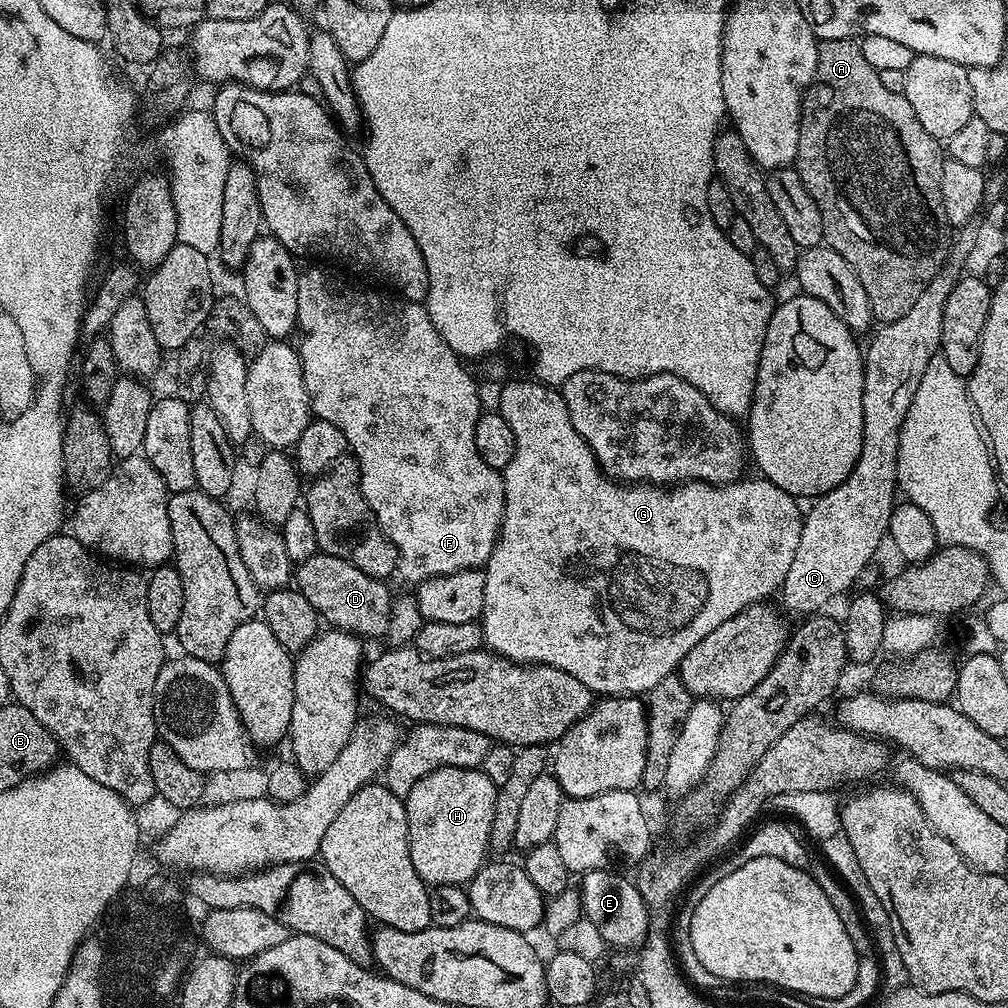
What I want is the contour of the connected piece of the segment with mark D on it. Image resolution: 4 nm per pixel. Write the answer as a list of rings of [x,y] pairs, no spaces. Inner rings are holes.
[[[322,551],[297,563],[294,568],[296,591],[306,598],[306,602],[310,602],[310,606],[314,606],[321,621],[333,629],[361,638],[383,637],[387,633],[394,599],[393,593],[388,593],[388,586],[385,581],[370,578],[370,574],[362,574],[358,566]]]

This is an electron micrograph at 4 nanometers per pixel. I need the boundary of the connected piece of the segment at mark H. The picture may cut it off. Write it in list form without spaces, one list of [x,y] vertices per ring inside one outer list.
[[[439,768],[422,777],[414,786],[414,790],[410,790],[410,794],[406,798],[410,862],[414,862],[414,870],[418,870],[418,878],[422,878],[425,885],[458,884],[464,886],[467,885],[468,881],[475,878],[480,868],[484,867],[486,863],[484,855],[489,855],[490,852],[488,846],[490,840],[490,822],[494,822],[494,802],[496,801],[497,787],[498,785],[494,782],[490,782],[490,778],[486,778],[486,774],[480,768]]]

